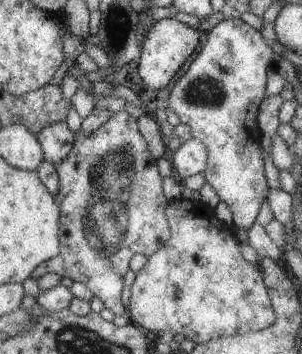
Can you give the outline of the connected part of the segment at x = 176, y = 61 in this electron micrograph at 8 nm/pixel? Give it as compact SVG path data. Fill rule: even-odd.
M169 18L159 20L147 29L144 36L146 39L143 41L141 55L137 59L139 77L149 88L163 89L173 81L173 77L183 67L187 57L193 55L195 47L199 45L201 33L175 18Z

